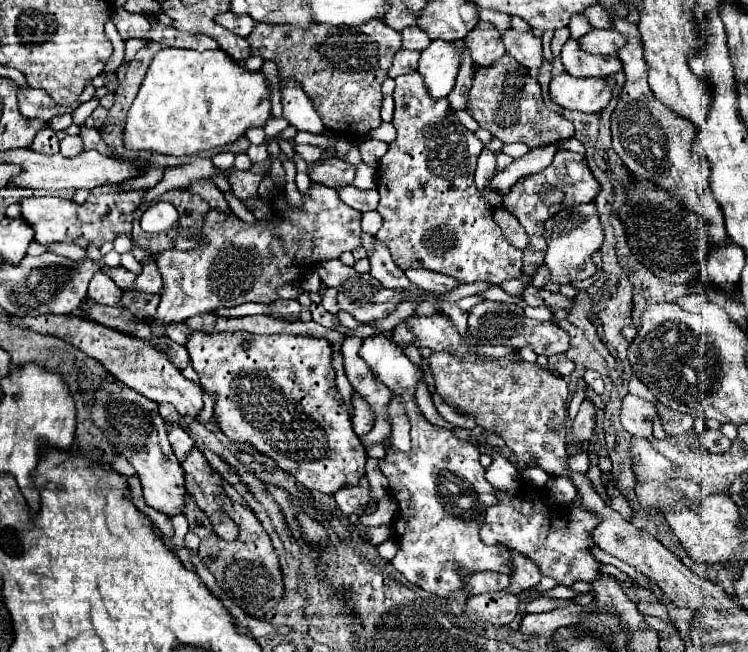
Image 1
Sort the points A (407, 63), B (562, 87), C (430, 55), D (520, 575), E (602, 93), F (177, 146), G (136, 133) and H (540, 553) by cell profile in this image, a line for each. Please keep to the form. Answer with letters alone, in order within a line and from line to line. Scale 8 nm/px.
A
B E
C
D
F G
H

